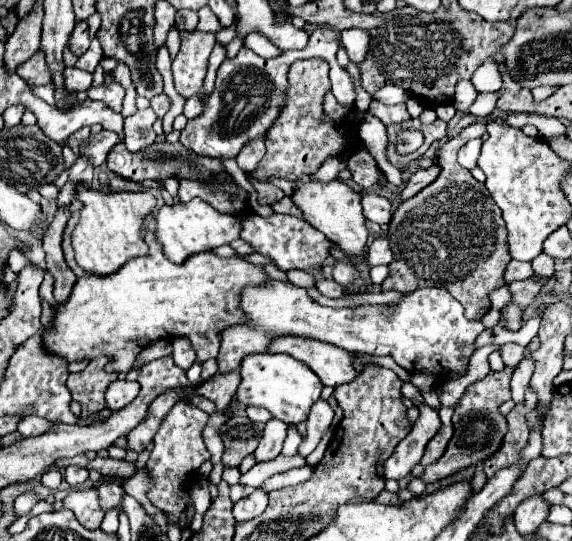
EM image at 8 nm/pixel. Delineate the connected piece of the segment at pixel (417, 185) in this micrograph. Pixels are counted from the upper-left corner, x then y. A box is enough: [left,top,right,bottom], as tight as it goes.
[400,163,440,201]

